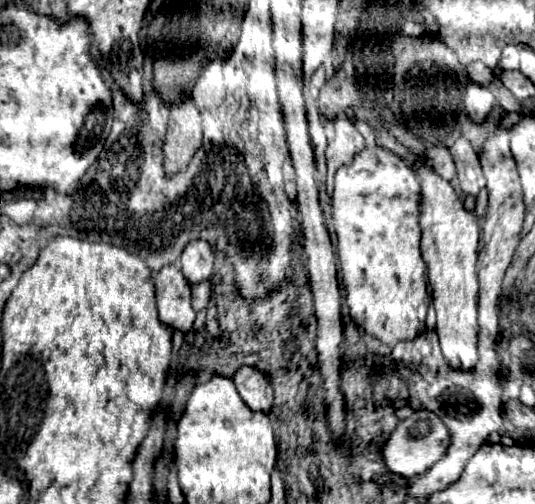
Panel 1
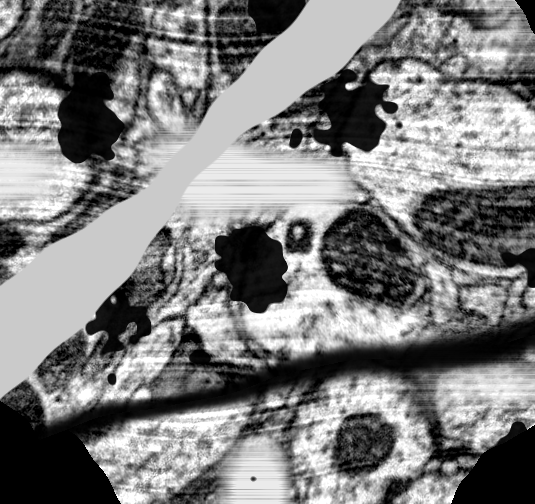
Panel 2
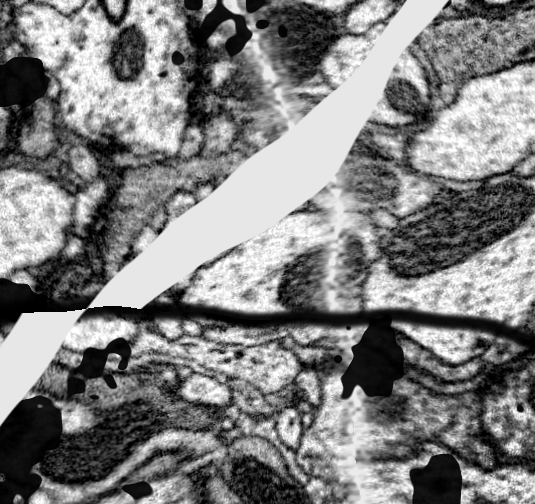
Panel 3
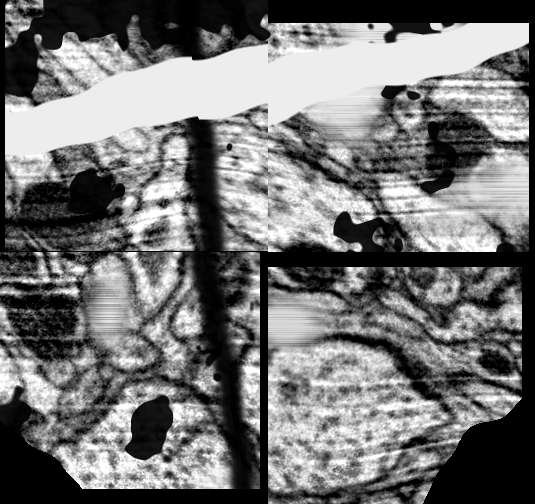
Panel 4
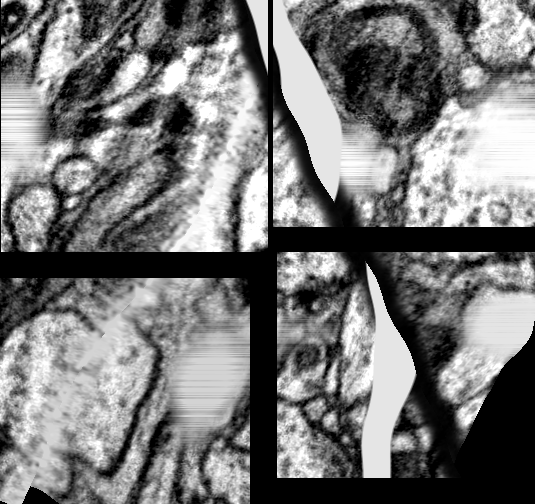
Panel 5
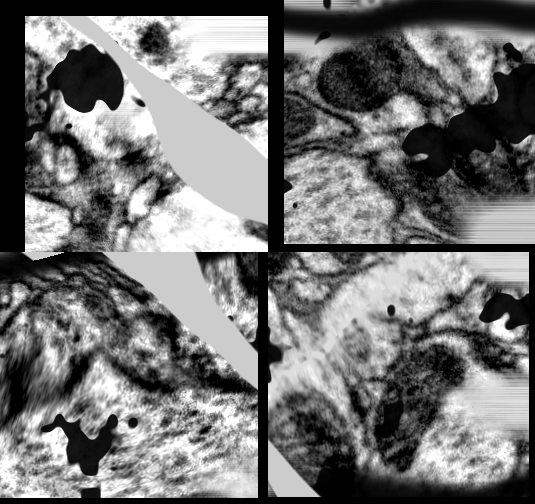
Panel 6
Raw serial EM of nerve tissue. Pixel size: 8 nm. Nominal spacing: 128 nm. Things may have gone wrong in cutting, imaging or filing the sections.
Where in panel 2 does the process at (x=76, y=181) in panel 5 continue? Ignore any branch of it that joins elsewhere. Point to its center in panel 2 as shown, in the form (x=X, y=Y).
(x=166, y=105)

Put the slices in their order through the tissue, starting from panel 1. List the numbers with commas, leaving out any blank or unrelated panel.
1, 5, 4, 6, 3, 2

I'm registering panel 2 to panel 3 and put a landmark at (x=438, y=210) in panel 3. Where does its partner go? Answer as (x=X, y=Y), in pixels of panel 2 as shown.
(x=487, y=264)

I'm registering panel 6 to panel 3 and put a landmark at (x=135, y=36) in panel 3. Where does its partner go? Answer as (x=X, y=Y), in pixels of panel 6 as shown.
(x=156, y=21)

